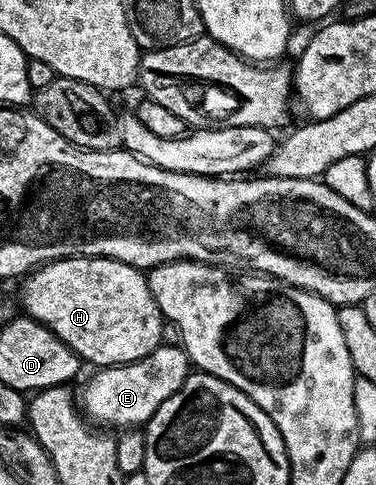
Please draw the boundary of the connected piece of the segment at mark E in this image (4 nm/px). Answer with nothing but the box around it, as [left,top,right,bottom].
[81,345,189,429]

